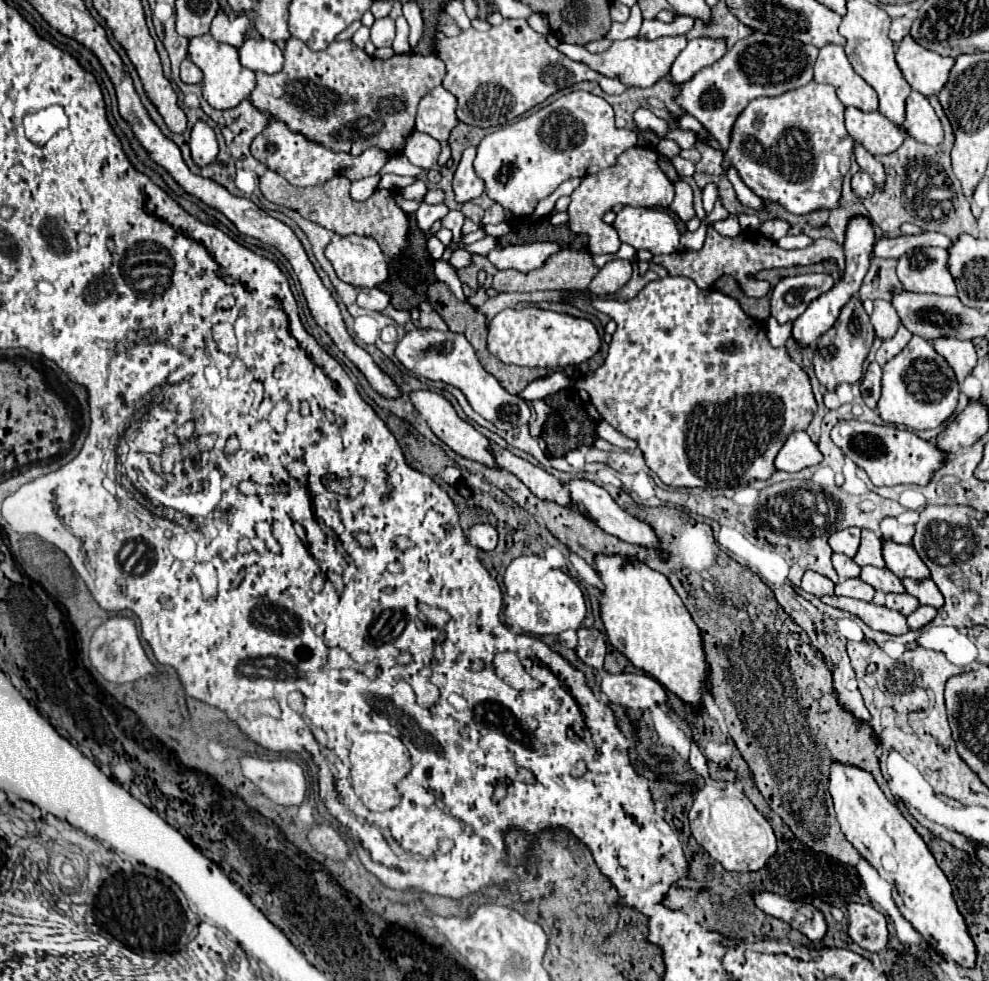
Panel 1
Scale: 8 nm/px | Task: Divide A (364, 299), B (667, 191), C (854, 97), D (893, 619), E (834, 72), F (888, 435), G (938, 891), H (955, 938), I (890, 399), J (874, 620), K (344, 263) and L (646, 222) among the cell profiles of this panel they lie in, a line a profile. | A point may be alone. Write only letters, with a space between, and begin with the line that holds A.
A
B
C E
D J
F
G H
I
K
L

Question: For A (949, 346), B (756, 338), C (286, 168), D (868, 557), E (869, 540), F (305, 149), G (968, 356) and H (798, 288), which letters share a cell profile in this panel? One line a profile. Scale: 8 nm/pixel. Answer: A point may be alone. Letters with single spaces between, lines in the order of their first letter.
A G
B
C F
D E
H

